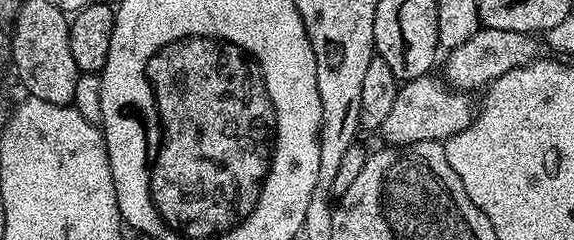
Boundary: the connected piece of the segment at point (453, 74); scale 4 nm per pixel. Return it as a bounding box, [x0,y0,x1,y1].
[442,28,541,92]

